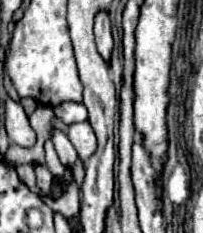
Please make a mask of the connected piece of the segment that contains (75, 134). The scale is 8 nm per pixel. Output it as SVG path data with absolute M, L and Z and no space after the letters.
M88 121L70 125L68 139L72 141L72 145L74 145L74 149L76 149L76 153L78 153L78 157L80 157L82 161L88 161L90 155L92 155L92 153L96 151L96 147L98 147L96 135L94 135L94 131L92 131L92 127L90 127Z

